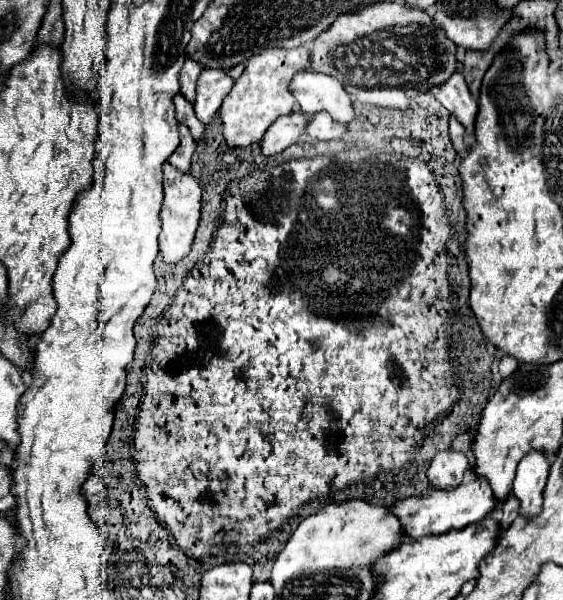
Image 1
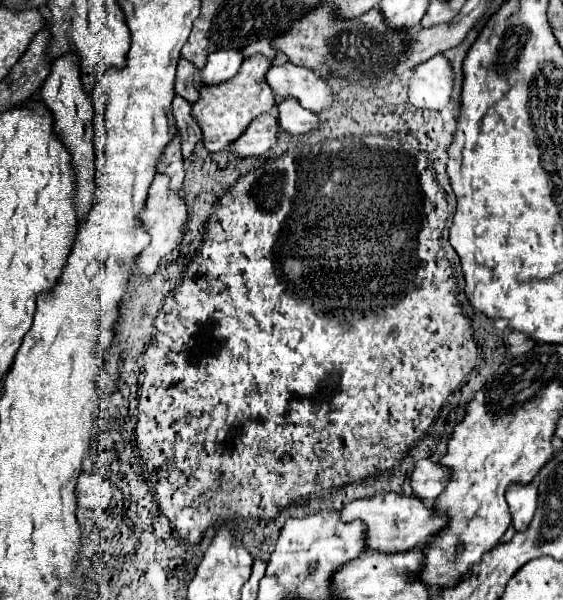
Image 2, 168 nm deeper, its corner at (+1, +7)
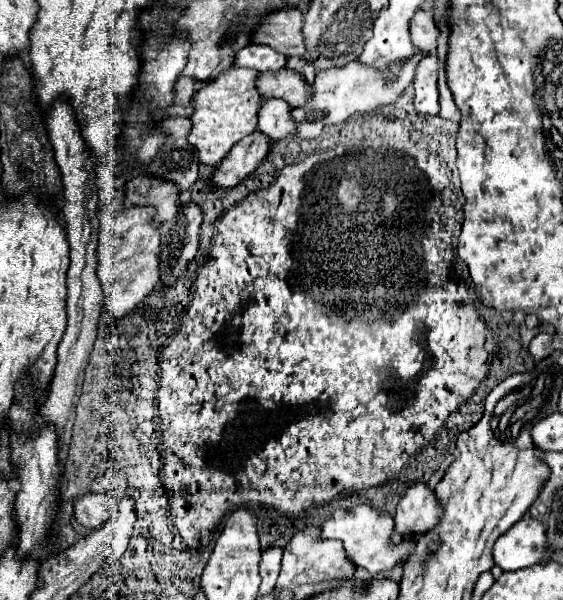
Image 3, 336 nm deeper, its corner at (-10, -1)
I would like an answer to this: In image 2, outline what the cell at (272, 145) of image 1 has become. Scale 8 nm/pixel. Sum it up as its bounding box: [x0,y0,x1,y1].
[231,114,277,158]

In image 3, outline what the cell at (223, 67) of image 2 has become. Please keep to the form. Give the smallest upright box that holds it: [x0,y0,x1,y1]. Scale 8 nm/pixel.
[234,44,286,72]

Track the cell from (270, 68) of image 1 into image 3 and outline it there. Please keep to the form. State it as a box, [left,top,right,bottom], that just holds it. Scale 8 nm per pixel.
[188,68,264,166]

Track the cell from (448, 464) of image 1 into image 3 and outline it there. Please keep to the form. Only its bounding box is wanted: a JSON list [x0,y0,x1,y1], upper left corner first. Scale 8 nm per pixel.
[394,482,442,534]

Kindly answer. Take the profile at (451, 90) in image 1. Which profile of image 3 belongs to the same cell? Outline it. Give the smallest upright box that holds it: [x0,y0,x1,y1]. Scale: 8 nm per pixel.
[414,54,440,116]

